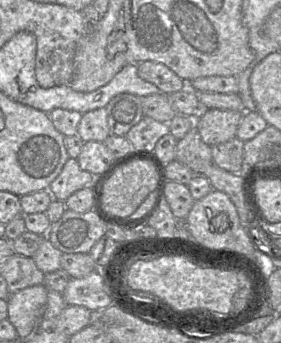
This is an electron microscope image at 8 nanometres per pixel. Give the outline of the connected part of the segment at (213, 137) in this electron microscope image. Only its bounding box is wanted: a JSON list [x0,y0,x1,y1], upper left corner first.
[194,109,244,146]

